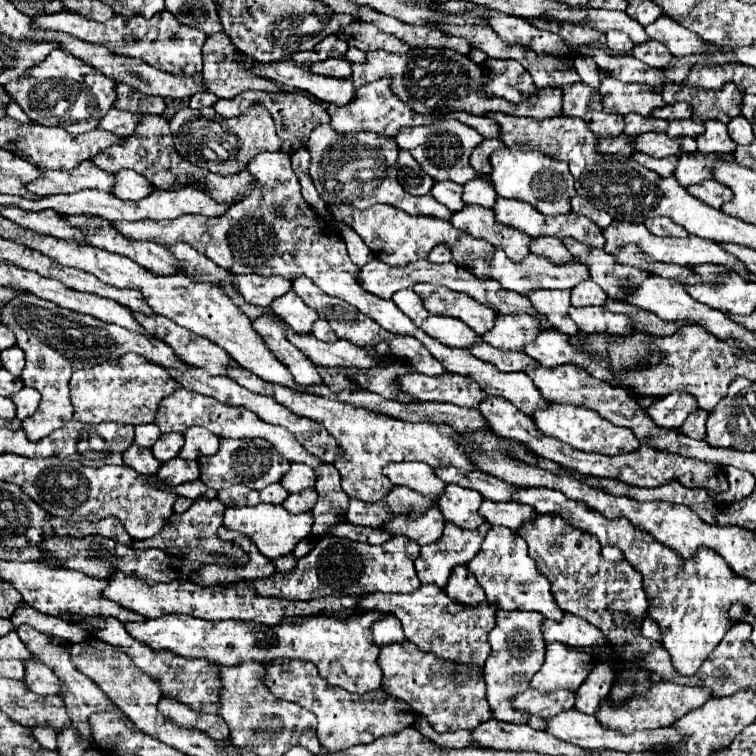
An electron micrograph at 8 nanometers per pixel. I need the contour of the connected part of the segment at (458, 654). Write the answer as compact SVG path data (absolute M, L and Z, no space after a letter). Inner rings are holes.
M423 584L419 590L411 594L367 594L361 596L359 608L363 610L381 610L397 616L403 624L405 636L419 646L423 652L433 652L435 656L447 658L451 662L463 662L467 666L483 666L489 656L487 634L495 626L495 612L499 610L495 604L483 600L479 606L463 606L451 600L445 588L435 584Z

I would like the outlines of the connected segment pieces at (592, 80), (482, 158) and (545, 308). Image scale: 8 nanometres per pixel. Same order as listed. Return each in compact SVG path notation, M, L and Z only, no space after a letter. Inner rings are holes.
M579 56L575 58L575 68L577 68L577 74L581 76L581 80L591 86L595 90L595 94L599 94L599 84L601 84L601 72L597 68L597 64L587 58L587 56Z
M491 138L491 140L483 140L471 154L471 166L477 170L477 172L483 172L483 174L489 174L491 172L491 164L489 164L489 156L497 150L497 148L503 148L503 142L499 138Z
M531 290L527 298L537 312L545 314L551 320L553 328L571 336L579 332L579 328L567 314L567 308L571 306L569 290Z

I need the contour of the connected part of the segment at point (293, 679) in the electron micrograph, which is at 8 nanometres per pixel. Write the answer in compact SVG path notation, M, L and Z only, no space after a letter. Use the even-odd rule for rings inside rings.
M305 660L267 662L263 682L269 688L269 692L275 694L279 700L295 702L317 716L319 720L317 736L321 746L325 746L329 752L339 752L357 744L371 744L383 734L395 734L395 730L403 730L407 726L413 726L415 722L415 712L411 710L411 706L407 706L407 702L399 702L397 698L391 698L383 690L363 694L369 696L369 700L359 700L357 694L349 694L343 688L327 684L319 676L317 666Z

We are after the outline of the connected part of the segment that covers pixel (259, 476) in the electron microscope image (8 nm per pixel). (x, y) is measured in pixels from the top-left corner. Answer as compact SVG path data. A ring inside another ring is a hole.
M221 438L217 454L207 456L207 458L199 458L197 462L201 468L201 476L199 476L201 482L213 490L223 490L233 484L245 484L249 488L261 490L263 486L279 482L291 466L269 442L259 440L259 438L241 438L241 440Z

